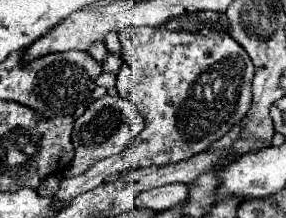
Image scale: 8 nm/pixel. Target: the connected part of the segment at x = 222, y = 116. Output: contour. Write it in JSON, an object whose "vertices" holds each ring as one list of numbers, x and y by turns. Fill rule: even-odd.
{"vertices":[[201,25,197,31,169,31,165,27,129,27,119,33,123,45,123,61,133,69,133,89,129,99,139,109,145,119,145,129,123,149,119,155,99,161,87,173,61,181,61,191,65,191,65,201,73,201,77,195,95,189,103,183,107,175,131,171,137,167,151,165,171,165,189,159,195,153,205,151,211,143,219,141,229,129,247,115,251,107,251,81,253,81,253,63,247,57,247,51,225,31,207,29]]}

